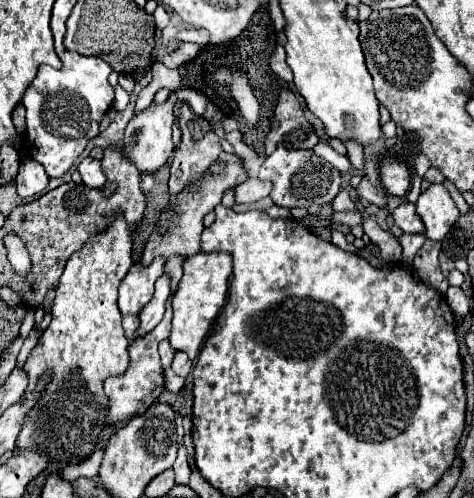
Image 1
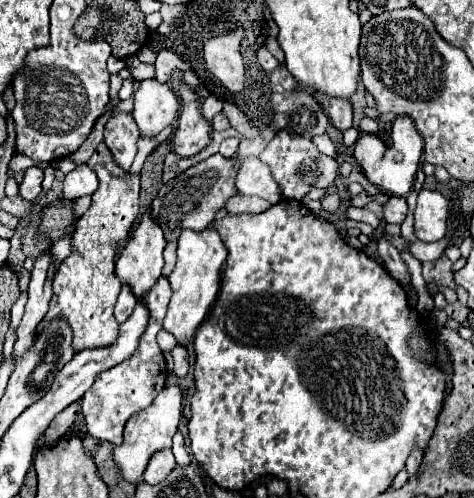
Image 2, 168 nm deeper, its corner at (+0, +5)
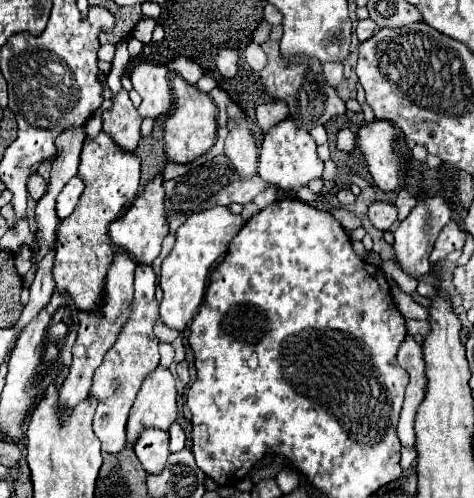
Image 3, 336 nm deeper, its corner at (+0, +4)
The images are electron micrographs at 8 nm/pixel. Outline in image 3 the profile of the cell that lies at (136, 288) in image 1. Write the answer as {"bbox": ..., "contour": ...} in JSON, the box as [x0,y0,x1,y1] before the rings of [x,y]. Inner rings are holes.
{"bbox":[109,173,169,265],"contour":[[[159,173],[153,181],[149,181],[139,197],[131,203],[131,207],[119,217],[119,221],[113,221],[109,227],[109,235],[113,243],[125,253],[133,255],[139,263],[151,265],[161,251],[161,241],[169,233],[169,223],[165,215],[165,189],[163,189],[163,175]]]}

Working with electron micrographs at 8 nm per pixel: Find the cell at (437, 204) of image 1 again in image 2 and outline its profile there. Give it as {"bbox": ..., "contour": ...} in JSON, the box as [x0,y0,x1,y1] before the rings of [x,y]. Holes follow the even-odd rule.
{"bbox":[415,190,449,242],"contour":[[[421,190],[415,208],[415,232],[423,242],[435,242],[445,236],[445,222],[449,216],[447,200],[437,190]]]}

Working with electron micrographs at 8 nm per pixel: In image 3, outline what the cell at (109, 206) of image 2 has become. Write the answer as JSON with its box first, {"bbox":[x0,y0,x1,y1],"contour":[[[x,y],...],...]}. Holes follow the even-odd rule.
{"bbox":[53,131,139,311],"contour":[[[101,131],[95,139],[85,137],[85,145],[81,151],[81,161],[79,161],[79,171],[77,177],[81,177],[81,181],[85,183],[85,189],[79,197],[79,203],[75,205],[73,213],[61,221],[61,225],[57,227],[57,261],[53,267],[53,277],[55,277],[55,285],[59,291],[67,291],[77,309],[81,311],[91,311],[99,305],[101,295],[103,295],[103,285],[105,285],[105,273],[111,265],[113,259],[113,243],[109,241],[109,225],[121,217],[125,205],[129,205],[135,197],[137,197],[137,189],[139,189],[139,161],[135,153],[123,151],[105,131]]]}

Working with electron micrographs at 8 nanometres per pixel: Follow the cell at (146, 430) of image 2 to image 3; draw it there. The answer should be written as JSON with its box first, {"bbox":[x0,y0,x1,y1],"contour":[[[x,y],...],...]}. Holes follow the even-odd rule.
{"bbox":[127,365,177,447],"contour":[[[157,365],[149,377],[145,377],[137,399],[129,413],[127,435],[129,447],[137,441],[139,433],[145,427],[159,427],[169,429],[177,417],[177,391],[175,391],[175,377],[167,367]]]}

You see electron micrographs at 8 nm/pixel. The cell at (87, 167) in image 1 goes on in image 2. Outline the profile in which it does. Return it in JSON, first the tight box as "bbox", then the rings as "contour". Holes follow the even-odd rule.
{"bbox":[63,164,99,200],"contour":[[[79,164],[73,172],[65,176],[65,186],[63,186],[63,198],[65,200],[77,200],[85,194],[93,194],[99,186],[97,172],[89,168],[87,164]]]}

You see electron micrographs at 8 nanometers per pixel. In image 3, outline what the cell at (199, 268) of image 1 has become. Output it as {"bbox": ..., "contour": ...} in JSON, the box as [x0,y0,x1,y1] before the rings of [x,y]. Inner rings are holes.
{"bbox":[159,207,245,331],"contour":[[[211,207],[201,213],[193,213],[177,229],[177,241],[171,253],[161,261],[161,275],[159,275],[159,285],[163,289],[163,301],[159,313],[167,327],[183,331],[185,325],[195,317],[205,295],[211,265],[221,255],[225,255],[229,241],[241,231],[243,225],[245,219],[241,215],[231,213],[229,207]]]}

